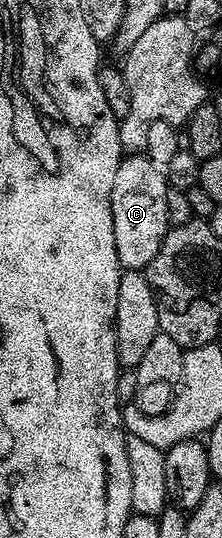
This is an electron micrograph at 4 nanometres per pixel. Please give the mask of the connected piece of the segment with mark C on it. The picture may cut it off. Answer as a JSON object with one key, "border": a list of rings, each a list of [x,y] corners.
{"border":[[[145,155],[122,158],[112,187],[112,227],[116,255],[124,270],[144,270],[158,254],[159,247],[170,228],[167,195],[170,186],[162,168]]]}

